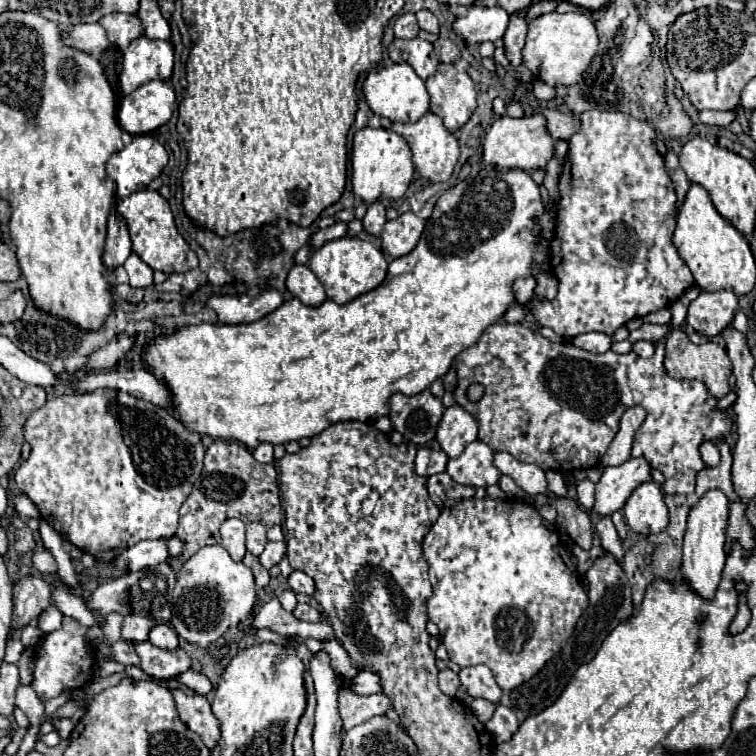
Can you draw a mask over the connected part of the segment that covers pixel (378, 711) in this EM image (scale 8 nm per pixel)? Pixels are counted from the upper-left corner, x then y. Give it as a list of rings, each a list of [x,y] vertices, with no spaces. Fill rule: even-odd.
[[[349,683],[339,685],[339,715],[343,719],[343,735],[351,727],[369,721],[371,717],[387,715],[389,709],[393,709],[393,703],[383,691],[375,695],[359,695],[349,687]]]

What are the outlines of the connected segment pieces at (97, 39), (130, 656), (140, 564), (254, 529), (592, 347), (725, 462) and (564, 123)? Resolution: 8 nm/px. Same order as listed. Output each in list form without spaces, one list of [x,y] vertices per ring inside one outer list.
[[[99,23],[75,25],[75,27],[65,29],[65,43],[79,49],[79,51],[87,51],[97,59],[109,47],[107,33],[105,33],[105,29],[101,29]]]
[[[125,639],[113,643],[113,659],[115,659],[117,663],[135,665],[135,667],[139,667],[139,663],[141,663],[141,659],[137,657],[137,651],[133,649],[133,643],[129,643],[129,641],[125,641]]]
[[[149,539],[149,541],[139,541],[137,545],[125,549],[117,559],[115,567],[123,569],[123,563],[127,565],[129,571],[141,571],[145,567],[153,567],[161,561],[169,559],[167,551],[167,541],[169,539]]]
[[[249,523],[247,525],[247,551],[253,555],[261,555],[261,549],[267,545],[267,535],[265,527],[261,523]]]
[[[583,333],[573,337],[573,345],[591,353],[605,353],[611,347],[611,337],[605,333]]]
[[[727,441],[717,443],[721,451],[719,467],[707,467],[697,475],[697,495],[703,497],[709,489],[721,489],[729,501],[737,499],[737,493],[731,485],[731,451]]]
[[[549,107],[539,109],[539,113],[545,117],[545,127],[549,129],[549,135],[555,139],[567,141],[579,129],[579,123],[573,119],[573,113],[559,113]]]

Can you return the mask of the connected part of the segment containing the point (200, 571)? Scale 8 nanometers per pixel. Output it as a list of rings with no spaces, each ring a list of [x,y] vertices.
[[[209,545],[189,557],[173,589],[171,599],[171,627],[187,643],[207,649],[211,643],[221,639],[231,627],[245,621],[257,603],[257,587],[253,573],[243,563],[235,563],[221,545]]]

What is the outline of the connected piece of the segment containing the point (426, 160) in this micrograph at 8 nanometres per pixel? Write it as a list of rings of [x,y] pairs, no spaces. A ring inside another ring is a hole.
[[[427,113],[415,123],[393,123],[391,131],[405,137],[407,143],[411,145],[413,163],[415,163],[415,169],[421,173],[421,177],[439,183],[439,181],[447,181],[453,175],[455,163],[459,159],[459,141],[457,141],[455,133],[445,129],[441,117],[437,117],[435,113]]]

